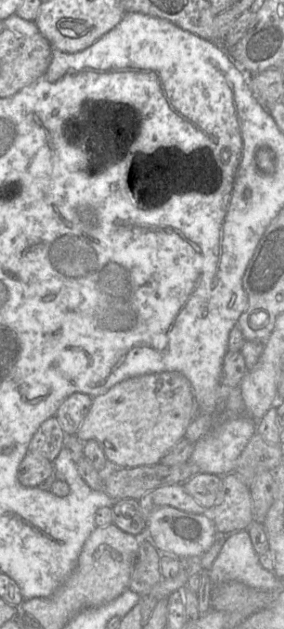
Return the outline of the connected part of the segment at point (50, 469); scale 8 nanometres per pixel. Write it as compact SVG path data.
M27 452L22 459L17 478L19 483L26 488L49 485L54 479L54 464L45 457Z

